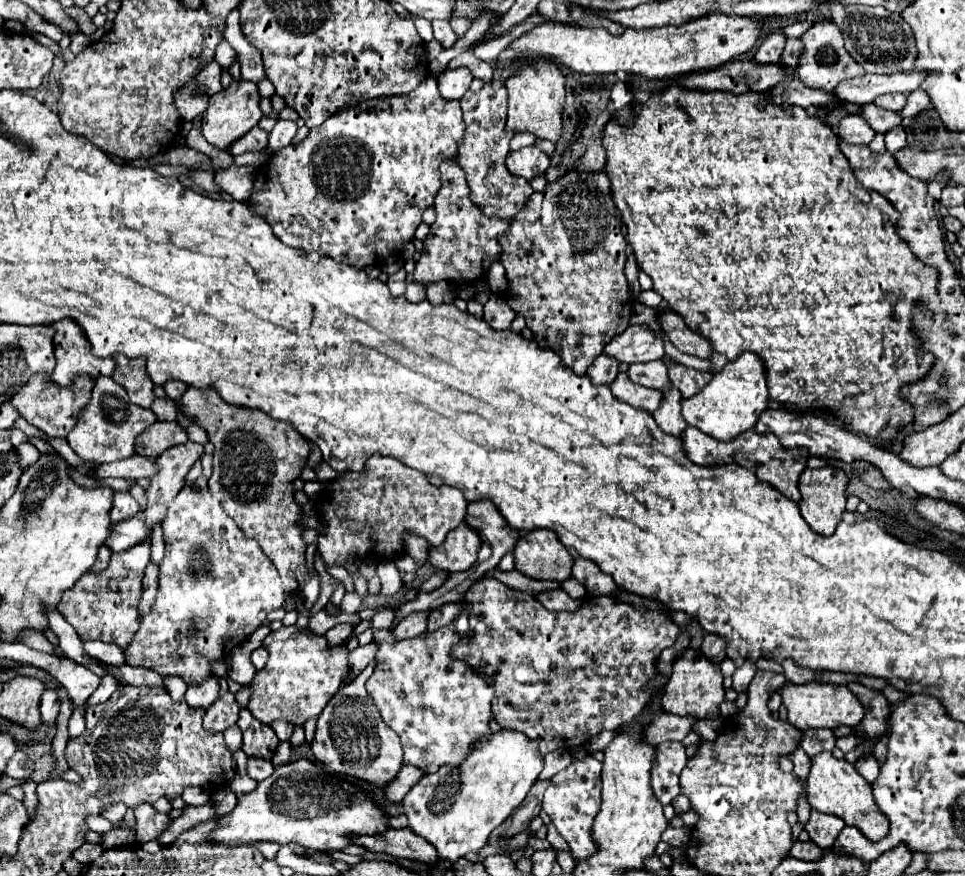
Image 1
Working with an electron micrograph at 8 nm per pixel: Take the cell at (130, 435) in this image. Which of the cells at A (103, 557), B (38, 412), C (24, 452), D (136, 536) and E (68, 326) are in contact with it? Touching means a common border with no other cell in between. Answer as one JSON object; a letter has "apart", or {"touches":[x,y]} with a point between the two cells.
{"A":"apart","B":{"touches":[83,409]},"C":"apart","D":"apart","E":{"touches":[104,375]}}

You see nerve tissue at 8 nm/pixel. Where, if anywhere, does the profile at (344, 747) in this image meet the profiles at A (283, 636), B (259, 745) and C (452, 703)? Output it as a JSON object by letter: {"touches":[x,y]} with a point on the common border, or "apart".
{"A":{"touches":[329,701]},"B":"apart","C":{"touches":[380,716]}}

